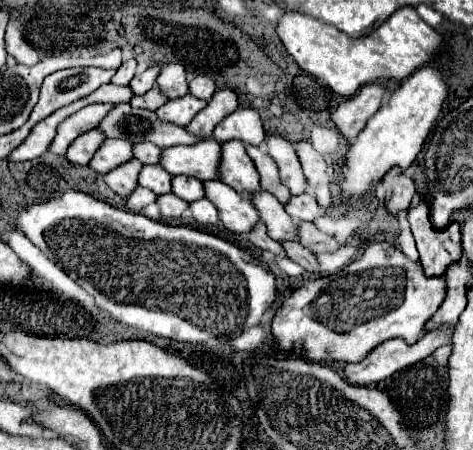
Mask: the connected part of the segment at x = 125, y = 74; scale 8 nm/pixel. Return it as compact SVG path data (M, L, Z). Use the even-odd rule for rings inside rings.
M127 57L127 59L121 63L121 67L117 69L117 73L115 73L115 77L111 79L111 83L115 83L115 85L129 85L131 79L135 77L135 67L137 67L137 61L135 61L133 57Z

